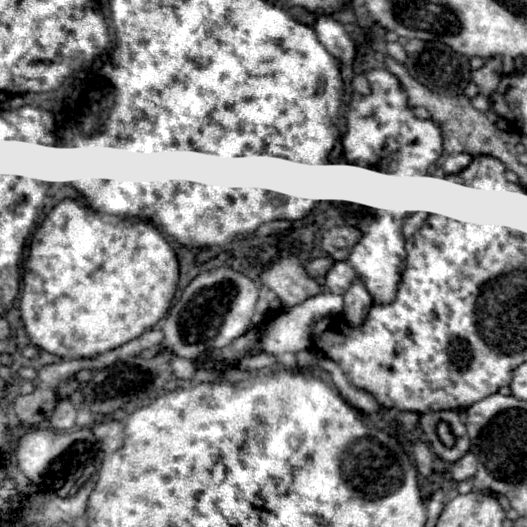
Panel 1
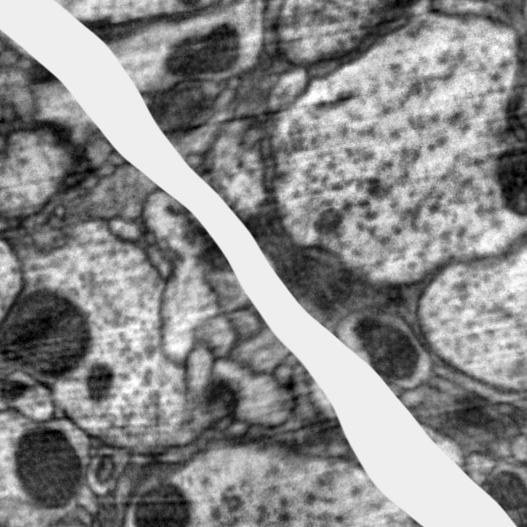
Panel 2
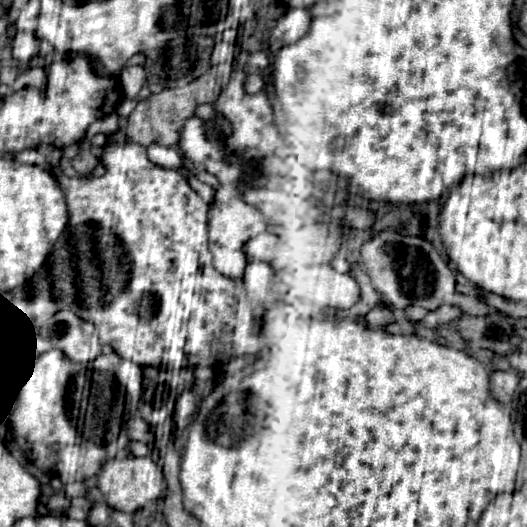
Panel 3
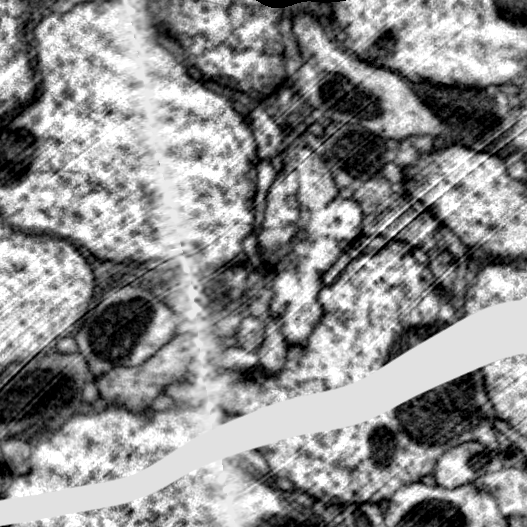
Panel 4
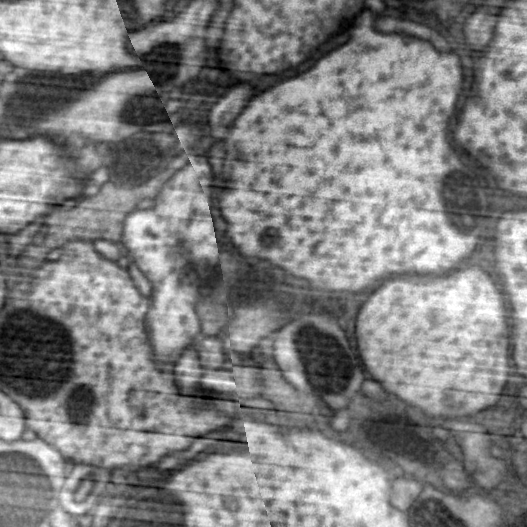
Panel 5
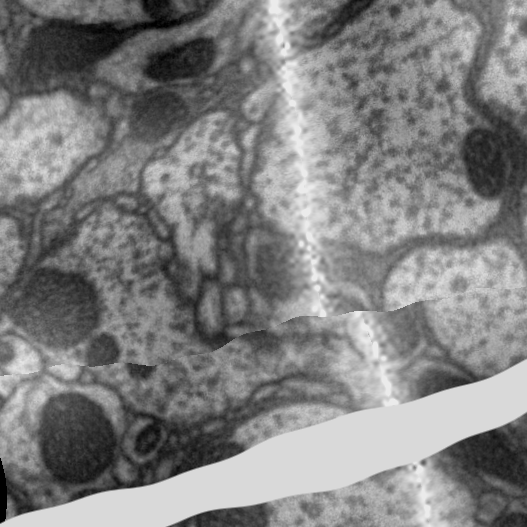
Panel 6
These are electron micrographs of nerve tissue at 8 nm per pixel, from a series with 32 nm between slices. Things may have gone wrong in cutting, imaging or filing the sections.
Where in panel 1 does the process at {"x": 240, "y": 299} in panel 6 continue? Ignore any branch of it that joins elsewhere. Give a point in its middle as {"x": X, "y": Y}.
{"x": 336, "y": 280}

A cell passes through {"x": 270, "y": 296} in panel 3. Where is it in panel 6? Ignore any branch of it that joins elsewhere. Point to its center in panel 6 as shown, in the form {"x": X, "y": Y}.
{"x": 209, "y": 309}

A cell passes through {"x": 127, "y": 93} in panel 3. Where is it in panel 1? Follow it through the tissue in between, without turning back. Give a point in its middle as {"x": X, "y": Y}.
{"x": 487, "y": 77}

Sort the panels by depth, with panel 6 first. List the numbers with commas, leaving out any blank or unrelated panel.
6, 4, 5, 1, 2, 3

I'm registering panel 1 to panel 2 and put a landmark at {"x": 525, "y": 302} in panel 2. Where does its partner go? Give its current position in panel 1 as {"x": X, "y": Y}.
{"x": 72, "y": 260}

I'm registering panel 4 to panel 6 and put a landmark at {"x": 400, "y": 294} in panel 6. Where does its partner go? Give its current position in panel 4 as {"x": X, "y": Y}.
{"x": 76, "y": 284}

